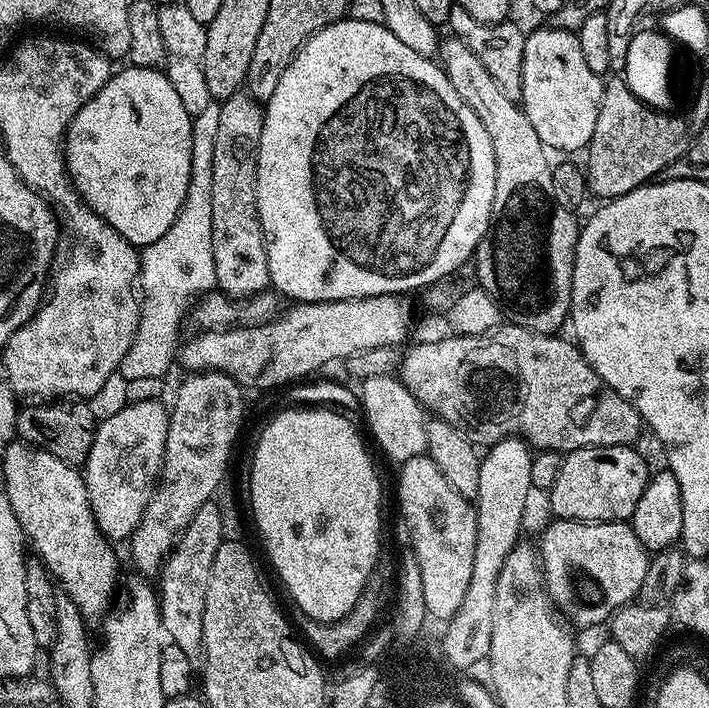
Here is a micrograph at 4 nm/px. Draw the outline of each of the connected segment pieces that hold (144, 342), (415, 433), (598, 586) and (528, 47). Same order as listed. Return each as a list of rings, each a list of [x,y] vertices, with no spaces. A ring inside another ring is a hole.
[[[212,101],[201,114],[193,117],[191,126],[191,172],[186,202],[178,218],[157,242],[148,244],[140,252],[140,279],[138,288],[141,304],[138,330],[130,349],[117,368],[117,375],[106,378],[99,390],[87,397],[86,403],[97,422],[114,418],[118,410],[129,404],[127,382],[134,378],[162,378],[175,361],[176,336],[180,322],[191,311],[196,301],[216,285],[214,270],[213,231],[211,229],[211,183],[215,137],[219,127],[221,103]],[[174,350],[174,352],[173,352]],[[173,352],[173,354],[172,354]]]
[[[395,375],[378,376],[366,379],[362,386],[358,403],[364,407],[364,416],[368,419],[368,428],[376,439],[376,444],[395,462],[403,462],[423,456],[426,446],[426,410],[410,394],[410,390]]]
[[[558,519],[551,523],[538,543],[544,587],[555,607],[573,625],[576,623],[580,628],[603,625],[619,608],[639,597],[650,553],[638,542],[631,523]]]
[[[551,26],[529,31],[524,38],[522,50],[522,90],[519,103],[526,118],[530,118],[530,126],[542,138],[545,148],[560,152],[576,152],[587,149],[590,138],[594,134],[594,126],[598,123],[598,110],[602,106],[602,94],[605,81],[586,66],[586,58],[582,54],[582,46],[577,33],[558,30]]]

